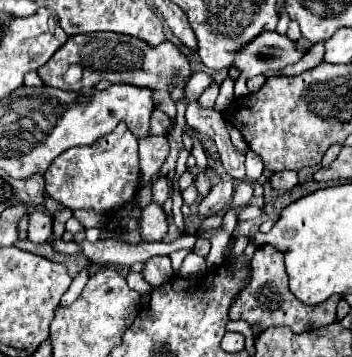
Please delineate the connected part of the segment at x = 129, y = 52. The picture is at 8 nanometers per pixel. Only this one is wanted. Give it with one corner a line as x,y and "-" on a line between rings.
93,32
93,34
71,36
65,42
65,46
61,46
61,50
57,50
57,54
53,54
53,58
45,66
41,66
41,70
37,70
37,74
43,78
47,86
65,90
69,86
65,86
61,74
63,74
63,66
71,62
85,66
87,72
83,74
79,82
79,86
85,86
85,88
95,86
99,80
107,80
111,84
133,84
133,86
145,86
153,90
171,92
175,88
175,78
189,82
193,74
189,58
173,42
147,46
145,40
139,40
127,34
117,34
117,32

